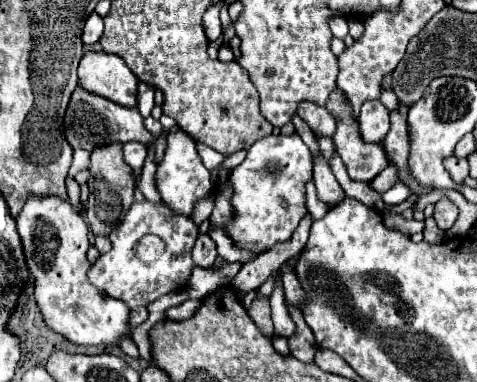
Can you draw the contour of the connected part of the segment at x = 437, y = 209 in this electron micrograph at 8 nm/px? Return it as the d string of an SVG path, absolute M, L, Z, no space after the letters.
M446 196L434 204L434 218L438 226L444 226L444 232L452 228L452 224L456 222L456 216L458 216L458 208Z

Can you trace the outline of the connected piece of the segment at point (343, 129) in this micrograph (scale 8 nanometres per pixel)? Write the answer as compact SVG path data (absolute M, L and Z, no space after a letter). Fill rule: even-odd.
M338 88L332 92L326 106L338 120L338 128L336 128L336 134L332 136L332 140L334 140L334 146L340 154L340 158L344 160L344 164L348 168L348 176L352 180L370 182L388 164L386 152L378 144L366 144L360 138L358 122L354 120L352 110Z

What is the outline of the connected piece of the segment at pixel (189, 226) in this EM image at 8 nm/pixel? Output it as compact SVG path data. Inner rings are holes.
M164 200L134 202L128 208L124 220L114 228L114 232L111 232L108 238L112 242L112 248L110 248L110 252L98 256L98 260L92 264L92 268L88 272L88 278L96 288L106 292L110 298L124 300L124 304L128 304L128 308L148 306L150 302L158 300L160 296L164 296L168 292L186 288L190 274L196 268L196 264L192 260L194 222L188 216L172 212L172 208L168 208L168 204L164 204ZM146 234L156 234L166 244L164 252L152 264L144 264L142 260L136 258L136 252L134 252L134 246Z

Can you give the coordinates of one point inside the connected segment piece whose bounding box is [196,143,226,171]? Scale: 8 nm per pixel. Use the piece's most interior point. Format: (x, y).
(211, 159)

